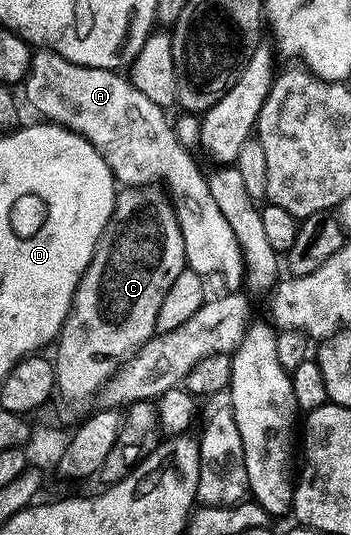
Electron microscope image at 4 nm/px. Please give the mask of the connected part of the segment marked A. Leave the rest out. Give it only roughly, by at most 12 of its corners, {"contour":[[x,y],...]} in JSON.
{"contour":[[35,50],[26,99],[122,187],[164,185],[187,268],[246,262],[167,112],[125,74]]}

